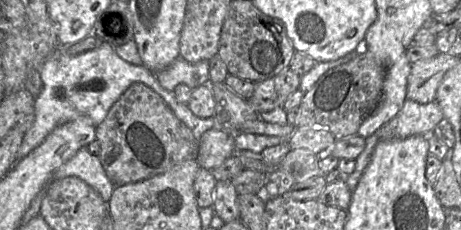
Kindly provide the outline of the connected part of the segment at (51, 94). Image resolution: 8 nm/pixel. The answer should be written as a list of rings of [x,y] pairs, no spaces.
[[[101,42],[95,49],[77,55],[69,54],[63,46],[59,45],[37,66],[30,68],[37,69],[42,81],[42,91],[35,99],[34,121],[23,137],[17,153],[17,161],[26,157],[56,127],[64,123],[79,118],[90,118],[96,126],[99,125],[114,103],[133,83],[142,83],[159,94],[176,117],[192,131],[196,139],[199,140],[207,130],[217,126],[214,116],[200,118],[194,115],[188,104],[177,102],[174,92],[167,91],[160,85],[156,73],[144,65],[132,65],[122,60],[115,53],[114,48],[106,42]]]

